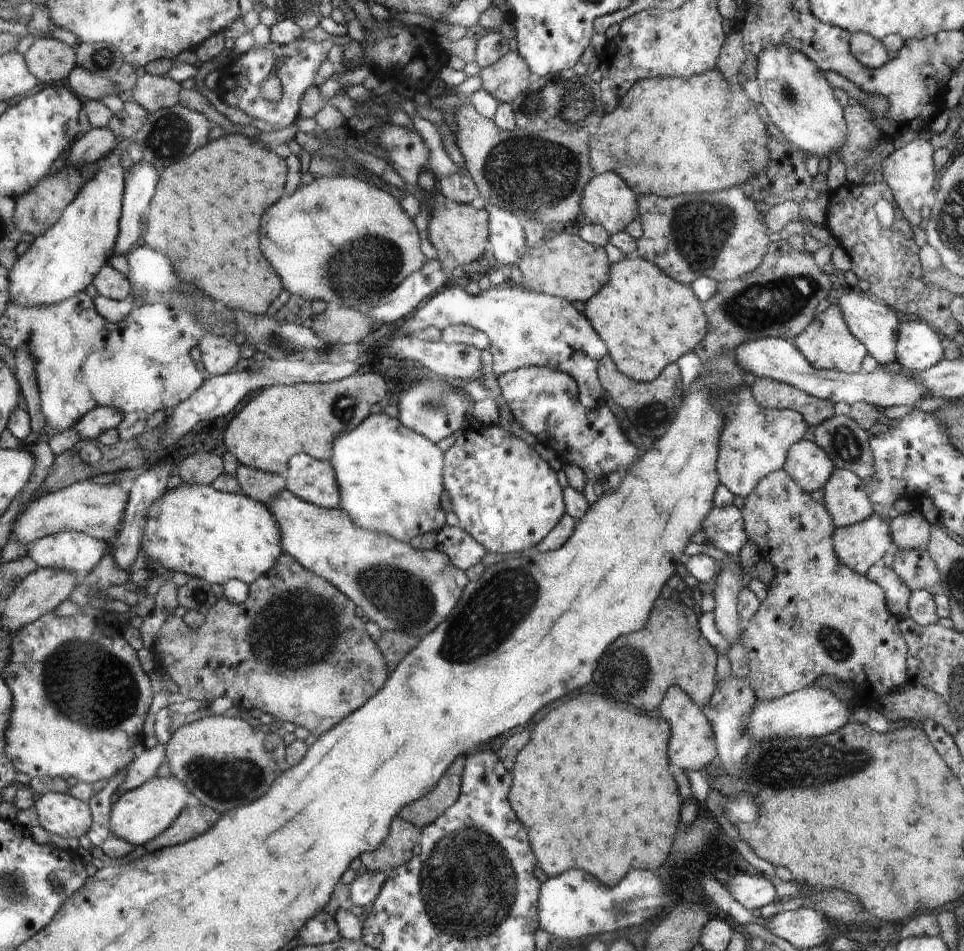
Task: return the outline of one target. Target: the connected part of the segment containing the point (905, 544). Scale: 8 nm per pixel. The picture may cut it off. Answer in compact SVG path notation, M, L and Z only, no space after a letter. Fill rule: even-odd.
M915 510L912 514L893 518L888 526L892 530L892 540L900 550L924 548L931 540L931 524L922 513Z

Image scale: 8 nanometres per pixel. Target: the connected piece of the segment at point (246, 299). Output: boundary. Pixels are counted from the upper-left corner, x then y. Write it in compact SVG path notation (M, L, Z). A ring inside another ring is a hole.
M228 132L226 136L220 136L218 140L212 140L204 148L196 150L192 156L170 164L160 174L156 194L150 202L150 214L144 220L142 244L166 254L178 270L178 278L186 280L186 283L192 282L191 285L204 290L211 300L220 301L230 310L236 308L254 315L266 314L268 306L282 292L282 282L278 274L266 262L258 248L262 212L274 202L278 202L284 194L286 160L278 158L276 154L274 149L270 150L270 147L262 142L254 142L254 139L240 133Z

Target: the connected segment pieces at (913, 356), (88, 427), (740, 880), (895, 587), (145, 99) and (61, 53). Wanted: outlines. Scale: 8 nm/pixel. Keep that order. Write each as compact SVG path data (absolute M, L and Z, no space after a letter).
M913 318L902 321L896 348L896 362L912 372L935 367L944 359L942 338L924 321L914 321Z
M97 407L89 411L72 428L78 432L81 440L95 440L104 432L112 429L120 430L125 419L122 410L118 408Z
M747 873L732 874L729 879L723 880L728 892L747 910L754 911L774 900L774 886L768 878L761 874L749 876Z
M882 560L873 566L865 575L868 580L878 584L887 594L888 609L900 619L910 617L908 604L911 599L911 590L899 578L898 574L887 568Z
M144 74L138 77L137 84L127 95L128 98L142 106L149 114L167 107L178 105L181 84L172 78Z
M36 37L23 55L27 67L40 82L60 82L77 67L75 47L54 38Z

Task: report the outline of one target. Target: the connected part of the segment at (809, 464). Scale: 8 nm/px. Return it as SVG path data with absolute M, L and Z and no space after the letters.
M808 436L796 443L787 455L783 470L806 492L827 486L835 464L824 449Z

